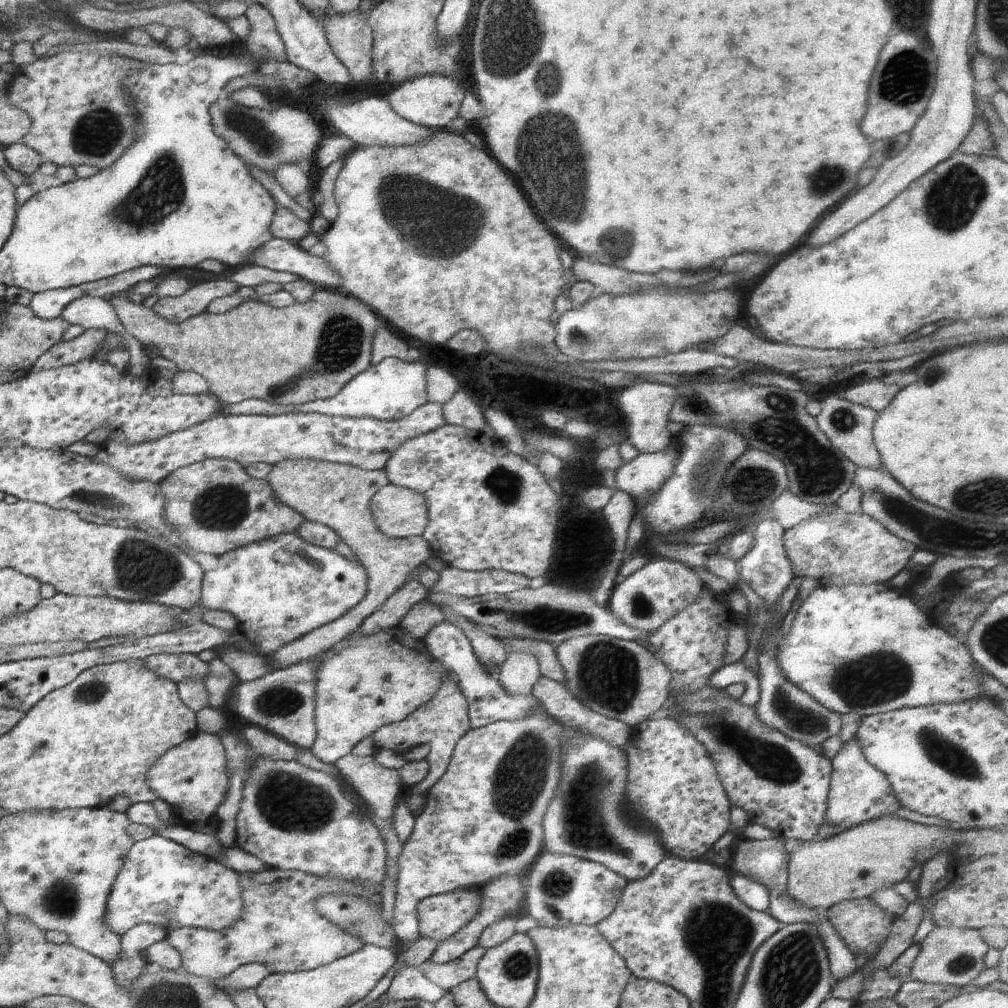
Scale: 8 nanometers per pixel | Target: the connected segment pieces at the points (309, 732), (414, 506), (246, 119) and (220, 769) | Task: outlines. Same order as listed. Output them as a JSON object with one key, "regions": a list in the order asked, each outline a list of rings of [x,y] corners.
{"regions":[[[[314,660],[294,663],[285,668],[272,668],[264,676],[251,681],[234,681],[227,692],[225,713],[244,722],[262,727],[301,749],[310,749],[316,738]]],[[[392,483],[375,492],[369,509],[377,530],[393,539],[420,537],[429,521],[425,496]]],[[[224,93],[211,104],[209,113],[216,136],[224,140],[242,162],[266,174],[275,174],[283,165],[311,165],[324,138],[308,111],[292,106],[275,109],[245,107],[232,102]]],[[[198,731],[167,750],[148,772],[147,783],[157,798],[168,802],[180,826],[196,828],[216,818],[216,809],[227,789],[227,758],[220,736]]]]}

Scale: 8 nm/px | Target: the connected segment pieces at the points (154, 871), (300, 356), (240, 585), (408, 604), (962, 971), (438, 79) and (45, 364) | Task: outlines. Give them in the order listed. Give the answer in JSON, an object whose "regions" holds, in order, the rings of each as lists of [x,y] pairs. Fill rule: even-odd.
{"regions":[[[[159,834],[135,841],[107,900],[105,925],[121,938],[140,923],[152,923],[166,931],[180,927],[200,927],[219,931],[232,924],[243,907],[237,874],[238,872],[226,868],[218,861],[191,851],[184,845]]],[[[124,291],[110,298],[128,335],[144,348],[158,351],[159,356],[171,360],[180,371],[200,373],[208,382],[209,391],[224,404],[260,399],[275,405],[301,405],[336,396],[345,384],[371,365],[373,334],[384,323],[360,301],[346,303],[341,298],[336,303],[321,303],[310,300],[274,308],[254,300],[254,296],[225,313],[204,311],[184,322],[173,323],[152,308],[130,302],[129,296],[130,292]]],[[[294,533],[278,535],[221,555],[216,569],[203,574],[200,600],[180,617],[179,626],[202,620],[201,612],[204,609],[229,612],[237,618],[238,629],[255,632],[257,652],[261,655],[274,654],[285,644],[346,614],[364,598],[367,580],[366,569],[360,562],[356,564],[335,551],[314,546]]],[[[422,563],[418,568],[409,572],[403,585],[393,592],[379,609],[363,620],[360,630],[363,633],[373,633],[380,629],[396,627],[410,608],[422,602],[429,594],[423,583],[423,577],[419,576],[428,569],[430,568]]],[[[935,927],[922,942],[911,968],[911,979],[930,984],[967,988],[985,968],[984,957],[989,946],[979,929]]],[[[424,75],[400,84],[385,100],[402,117],[431,130],[444,130],[459,116],[465,89],[459,80],[449,76]]],[[[86,329],[72,340],[60,340],[36,360],[31,370],[58,368],[82,359],[92,359],[105,341],[106,335],[101,329]]]]}

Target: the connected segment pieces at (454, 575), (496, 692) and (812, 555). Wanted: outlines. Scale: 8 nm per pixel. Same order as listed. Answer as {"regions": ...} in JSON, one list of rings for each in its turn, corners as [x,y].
{"regions":[[[[445,566],[430,593],[446,593],[459,597],[479,597],[487,594],[508,594],[532,586],[532,579],[505,570],[465,571]]],[[[444,622],[434,625],[424,637],[429,653],[444,666],[448,666],[453,675],[459,680],[461,693],[466,697],[470,726],[472,729],[483,727],[498,721],[513,721],[531,713],[531,710],[544,711],[540,701],[533,694],[527,697],[511,697],[497,681],[481,668],[476,655],[466,635],[452,623]]],[[[838,506],[833,511],[820,512],[785,530],[783,545],[791,560],[795,576],[814,578],[822,587],[827,587],[830,584],[841,587],[849,584],[884,584],[896,576],[908,564],[908,560],[914,552],[918,550],[914,544],[888,532],[875,518],[858,512],[847,513]]]]}

